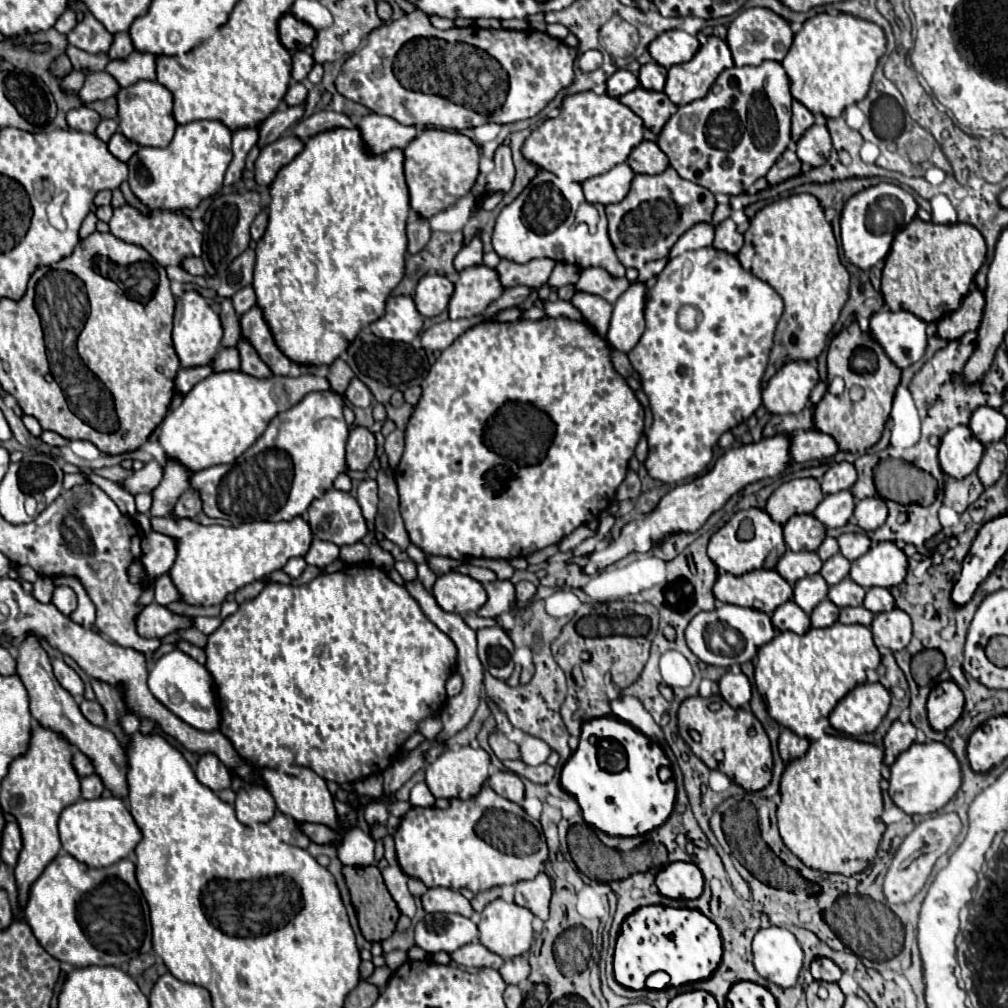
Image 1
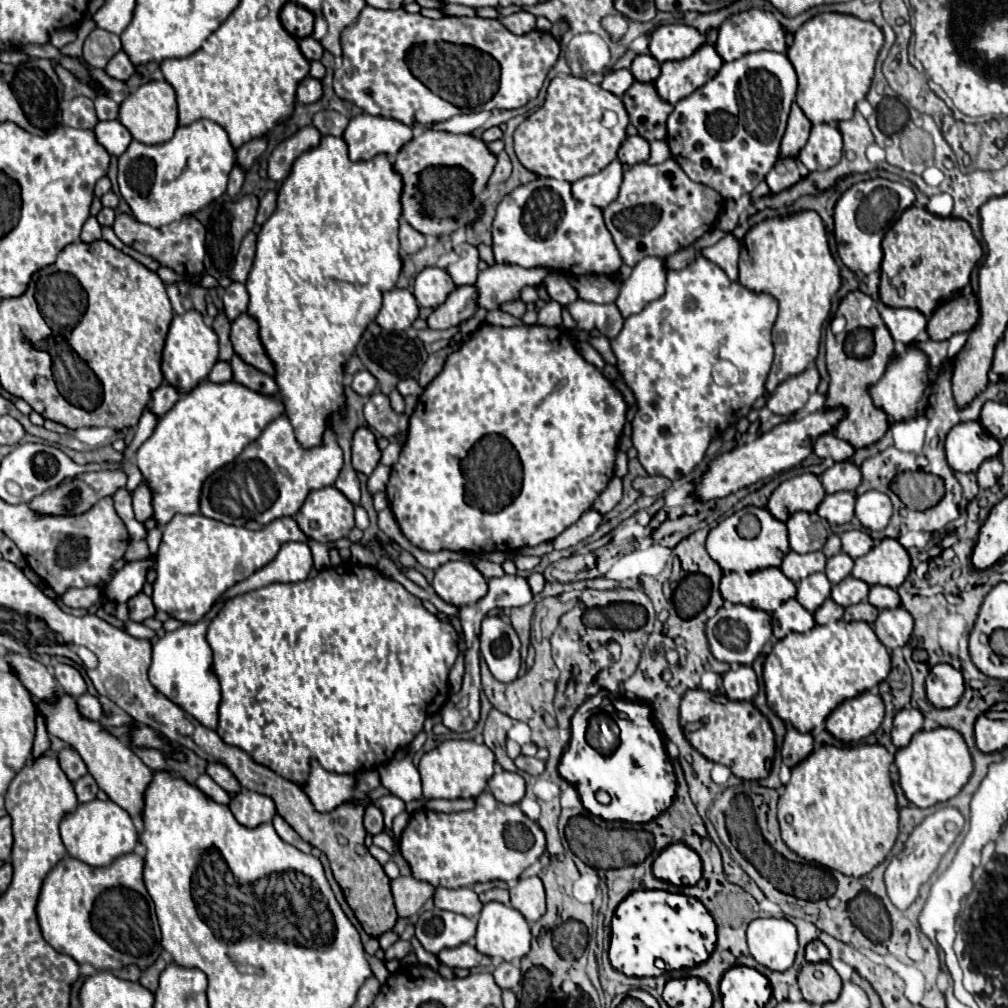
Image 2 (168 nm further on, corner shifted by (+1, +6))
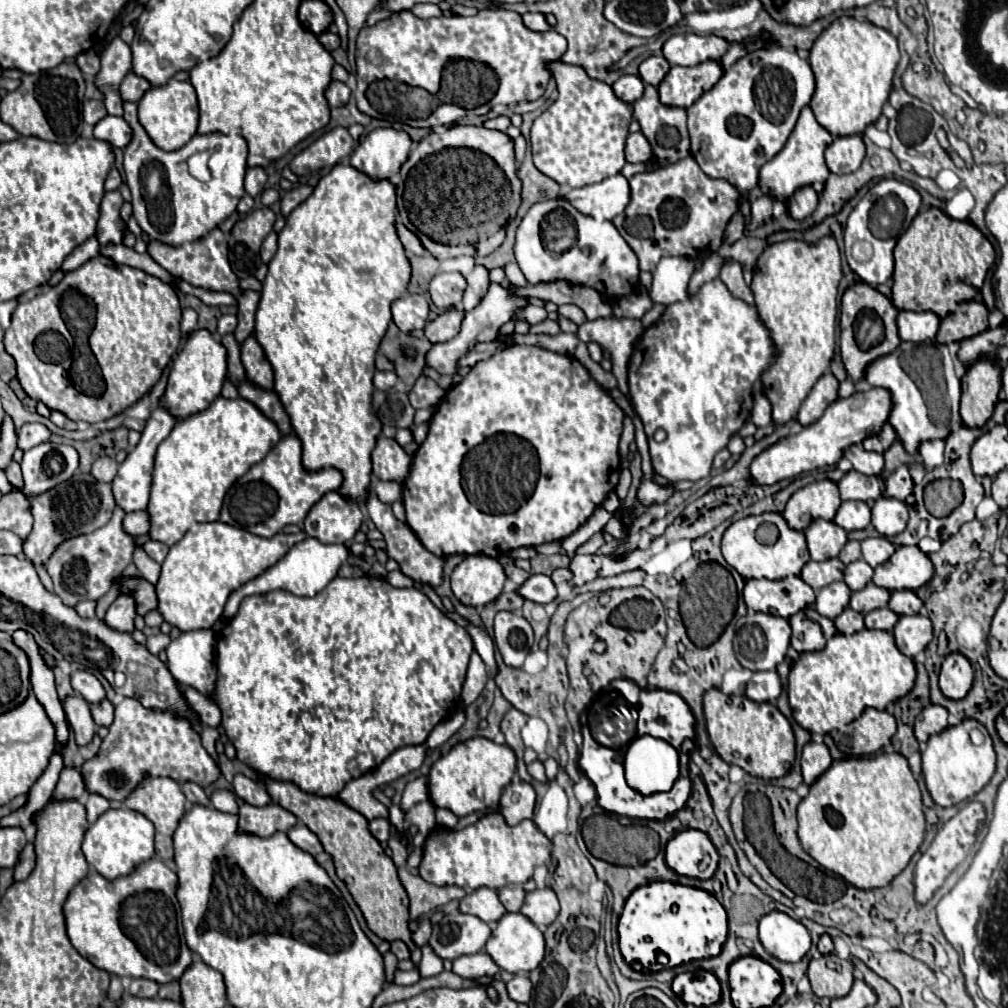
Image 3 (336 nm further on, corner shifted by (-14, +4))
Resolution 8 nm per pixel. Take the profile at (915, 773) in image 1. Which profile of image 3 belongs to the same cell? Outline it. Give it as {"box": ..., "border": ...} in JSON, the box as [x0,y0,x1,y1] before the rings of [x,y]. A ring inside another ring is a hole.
{"box":[923,719,995,807],"border":[[[963,719],[955,727],[947,727],[943,733],[933,735],[927,741],[927,749],[923,751],[923,777],[927,783],[927,789],[933,797],[933,801],[941,807],[951,807],[961,801],[971,799],[975,793],[979,793],[995,773],[995,749],[993,741],[987,733],[987,729],[977,723],[975,719]],[[973,729],[979,729],[983,733],[983,743],[975,745],[969,737]]]}

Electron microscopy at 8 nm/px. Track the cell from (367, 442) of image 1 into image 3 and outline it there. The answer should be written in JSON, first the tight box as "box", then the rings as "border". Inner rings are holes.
{"box":[371,435,411,483],"border":[[[381,435],[377,439],[377,445],[371,453],[373,461],[373,473],[383,481],[397,481],[403,483],[409,475],[411,467],[411,455],[405,453],[405,449],[395,441]]]}

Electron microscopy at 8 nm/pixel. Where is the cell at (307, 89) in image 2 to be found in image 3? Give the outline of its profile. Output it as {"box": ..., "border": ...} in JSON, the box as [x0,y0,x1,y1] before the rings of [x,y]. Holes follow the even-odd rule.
{"box":[325,81,351,107],"border":[[[331,81],[331,85],[329,85],[325,95],[327,95],[327,101],[329,101],[331,107],[341,107],[341,105],[345,105],[349,101],[351,89],[341,81]]]}

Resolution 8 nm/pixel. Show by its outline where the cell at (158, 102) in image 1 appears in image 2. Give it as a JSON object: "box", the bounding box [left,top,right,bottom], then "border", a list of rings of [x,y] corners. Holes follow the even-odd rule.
{"box":[120,81,178,145],"border":[[[148,81],[132,91],[124,103],[120,105],[120,123],[132,133],[132,137],[146,145],[158,145],[172,139],[178,127],[178,109],[176,109],[176,95],[170,83],[166,81]]]}

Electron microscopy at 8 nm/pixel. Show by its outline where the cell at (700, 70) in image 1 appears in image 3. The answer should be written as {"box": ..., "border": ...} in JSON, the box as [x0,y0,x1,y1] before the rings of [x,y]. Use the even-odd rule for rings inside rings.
{"box":[657,61,723,107],"border":[[[705,61],[695,67],[671,67],[663,83],[657,85],[659,101],[669,107],[691,107],[701,93],[709,91],[723,75],[717,61]]]}

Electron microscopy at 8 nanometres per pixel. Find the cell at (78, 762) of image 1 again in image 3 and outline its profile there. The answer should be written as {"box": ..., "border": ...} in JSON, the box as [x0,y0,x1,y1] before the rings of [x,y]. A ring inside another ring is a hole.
{"box":[51,767,87,801],"border":[[[65,767],[61,771],[61,777],[59,777],[59,783],[53,791],[51,801],[67,801],[67,799],[81,801],[85,797],[85,793],[87,793],[87,789],[85,789],[85,783],[83,783],[83,777],[81,777],[79,769]]]}

